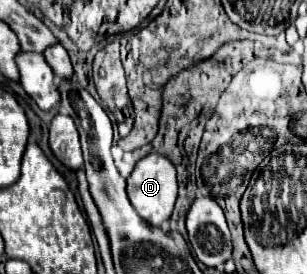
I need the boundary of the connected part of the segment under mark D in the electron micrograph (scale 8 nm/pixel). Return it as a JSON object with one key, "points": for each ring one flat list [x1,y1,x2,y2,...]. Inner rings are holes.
{"points":[[149,153,147,157,143,157,133,173,127,179,127,197,131,201,131,205,135,207,135,211,153,227,161,227,173,213,175,207,175,199,177,199,177,179,175,179,175,165,159,155,159,153]]}

